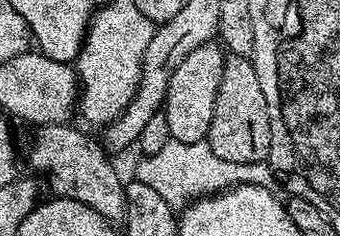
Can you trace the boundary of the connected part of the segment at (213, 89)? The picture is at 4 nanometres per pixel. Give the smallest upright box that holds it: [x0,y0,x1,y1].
[163,41,226,143]

